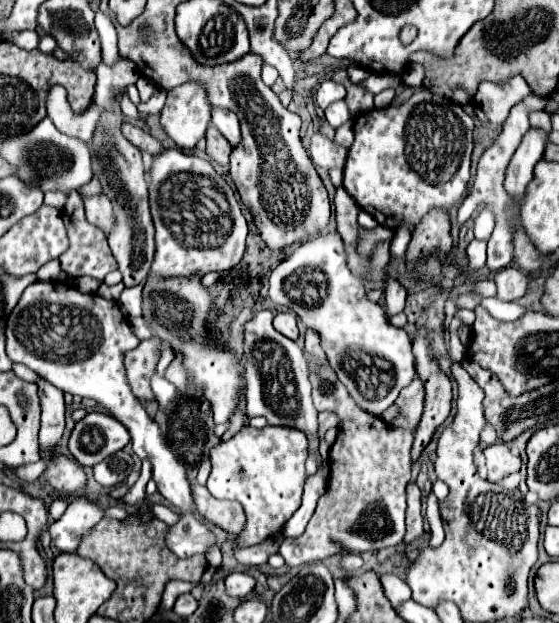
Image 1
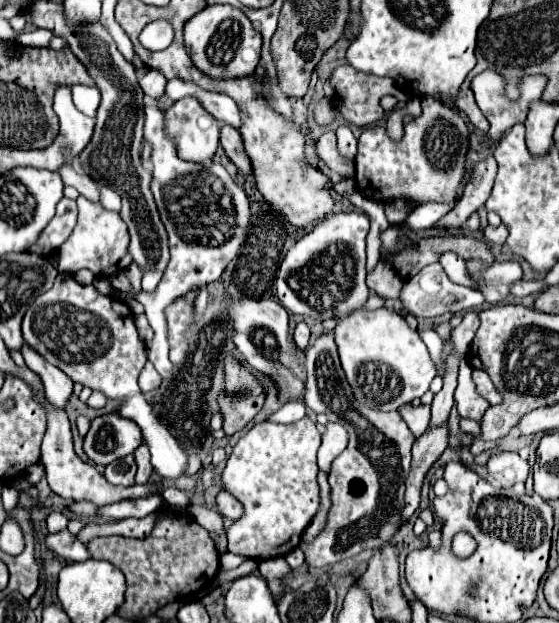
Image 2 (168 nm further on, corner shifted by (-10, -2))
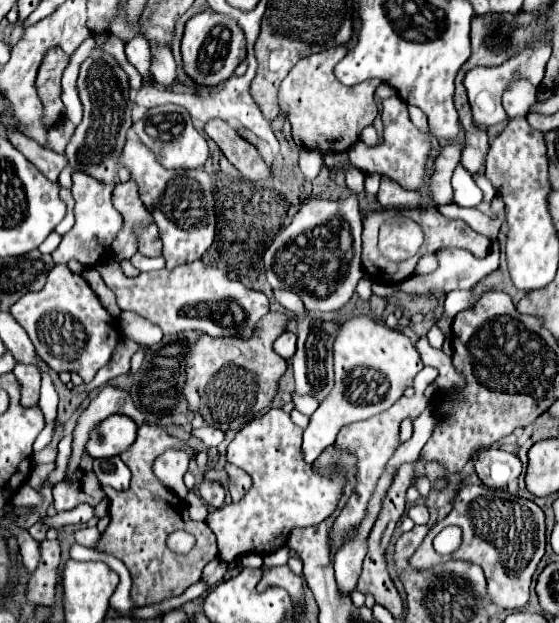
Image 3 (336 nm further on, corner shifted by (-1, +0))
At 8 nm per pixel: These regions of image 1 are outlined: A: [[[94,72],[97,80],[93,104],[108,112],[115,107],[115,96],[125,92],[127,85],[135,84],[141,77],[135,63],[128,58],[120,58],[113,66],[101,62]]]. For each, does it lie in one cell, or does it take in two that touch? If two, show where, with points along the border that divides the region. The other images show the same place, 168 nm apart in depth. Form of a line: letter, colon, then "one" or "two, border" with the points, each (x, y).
A: one

